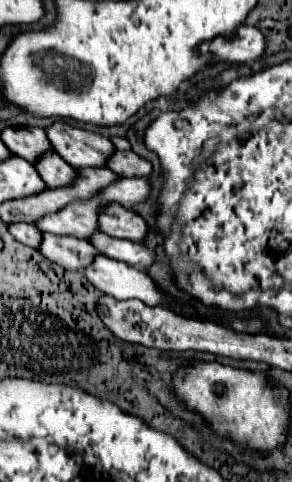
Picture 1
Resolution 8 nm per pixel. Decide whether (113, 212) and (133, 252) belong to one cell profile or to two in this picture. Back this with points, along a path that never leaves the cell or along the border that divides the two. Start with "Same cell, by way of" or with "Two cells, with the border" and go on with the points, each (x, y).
Two cells, with the border (99, 232), (107, 233), (110, 237), (117, 237), (118, 239), (129, 239), (130, 241), (142, 242)

